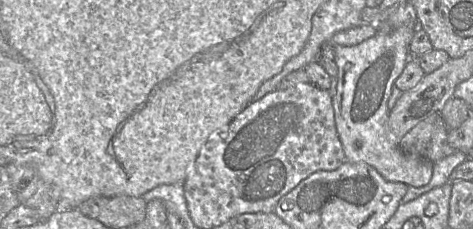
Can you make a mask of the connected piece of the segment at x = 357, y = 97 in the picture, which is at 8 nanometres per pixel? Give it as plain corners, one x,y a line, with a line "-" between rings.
408,27
379,30
375,36
358,45
335,45
338,79
332,103
335,126
346,161
369,164
387,181
421,187
430,181
433,163
403,153
388,124
388,100
396,79
411,57
409,45
415,31

